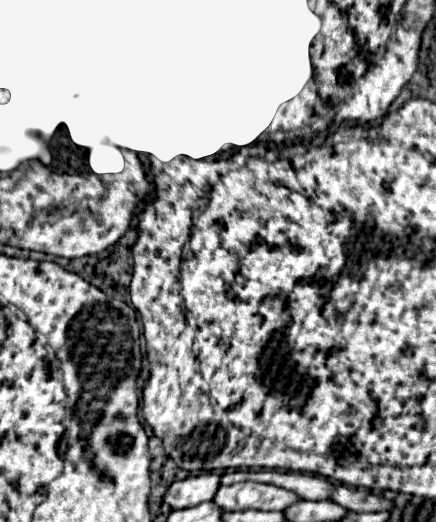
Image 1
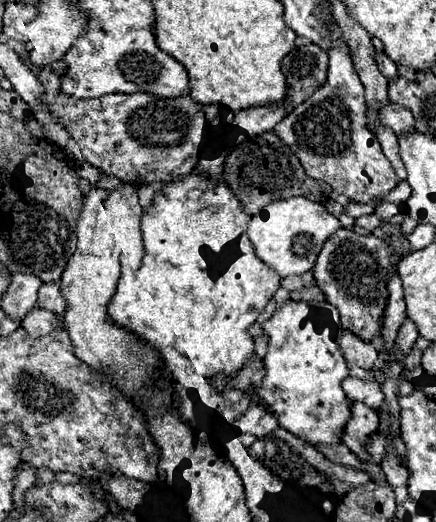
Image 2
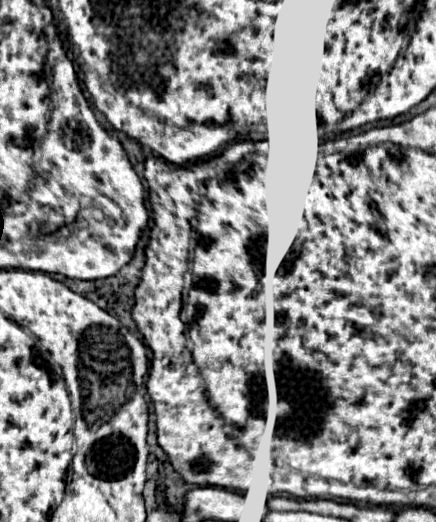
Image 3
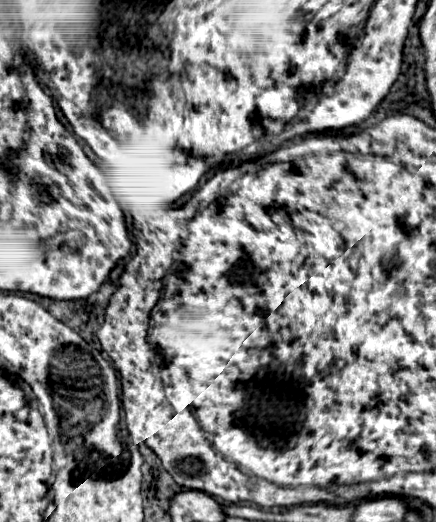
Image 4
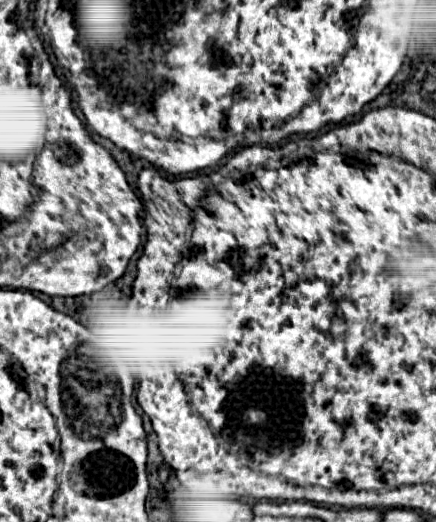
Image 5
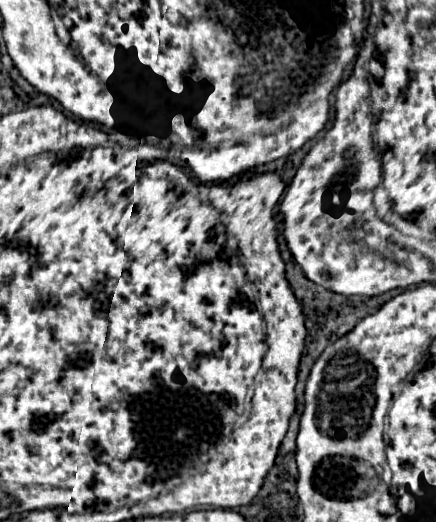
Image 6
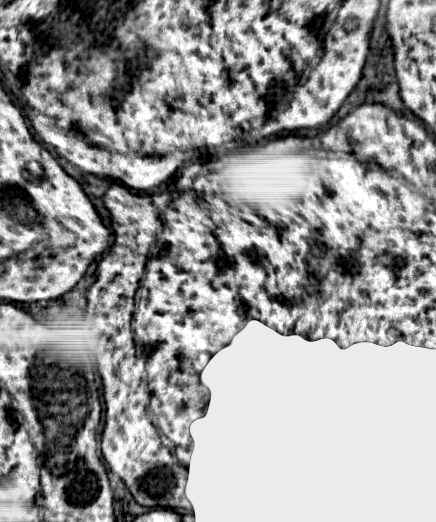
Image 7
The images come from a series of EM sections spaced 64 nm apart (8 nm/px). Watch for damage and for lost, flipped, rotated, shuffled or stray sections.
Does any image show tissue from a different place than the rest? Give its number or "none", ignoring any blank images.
2

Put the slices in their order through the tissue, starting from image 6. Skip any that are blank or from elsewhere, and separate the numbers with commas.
6, 5, 3, 4, 7, 1

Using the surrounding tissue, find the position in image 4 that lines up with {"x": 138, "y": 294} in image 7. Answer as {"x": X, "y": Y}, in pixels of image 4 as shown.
{"x": 151, "y": 311}

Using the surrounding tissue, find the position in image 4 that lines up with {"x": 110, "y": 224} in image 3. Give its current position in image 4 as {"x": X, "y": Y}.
{"x": 93, "y": 247}

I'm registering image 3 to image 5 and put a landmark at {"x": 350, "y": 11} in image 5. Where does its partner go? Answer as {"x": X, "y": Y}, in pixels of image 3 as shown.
{"x": 406, "y": 8}

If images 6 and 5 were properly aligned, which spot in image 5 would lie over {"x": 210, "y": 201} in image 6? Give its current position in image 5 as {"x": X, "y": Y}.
{"x": 213, "y": 189}

